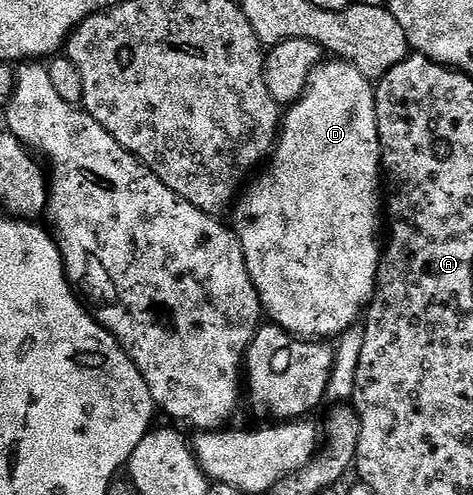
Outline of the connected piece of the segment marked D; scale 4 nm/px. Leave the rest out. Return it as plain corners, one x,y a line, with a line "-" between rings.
345,61
322,62
311,75
310,83
306,86
302,98
285,112
280,123
280,134
275,142
273,152
265,164
265,167
267,166
266,172
258,180
255,178
249,184
249,187
251,186
250,192
248,192
248,187
248,190
237,200
236,206
233,208
232,216
234,215
235,223
233,226
235,228
242,227
240,242
244,261
258,290
262,310
268,319
270,315
269,322
273,326
281,327
292,337
311,341
337,340
363,318
370,300
374,298
374,292
378,286
378,265
382,262
384,250
383,244
381,242
378,244
378,226
381,223
383,226
384,223
384,176
382,174
382,146
380,145
378,118
376,117
375,90
375,84
366,79
364,73
360,73
360,69
356,69
350,63

